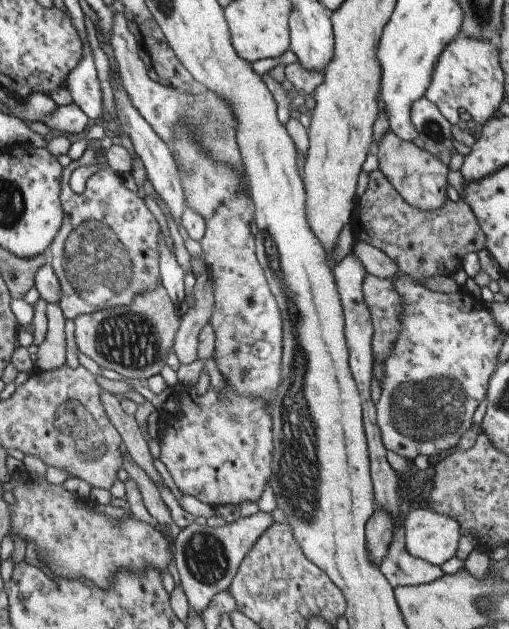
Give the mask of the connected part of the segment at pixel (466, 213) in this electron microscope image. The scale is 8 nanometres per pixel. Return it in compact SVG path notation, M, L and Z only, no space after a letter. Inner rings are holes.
M377 168L369 174L369 183L366 192L356 200L356 209L351 218L352 231L356 241L363 241L385 252L390 259L397 263L398 275L409 275L413 281L421 284L421 281L435 277L435 275L452 276L459 265L462 265L463 256L471 251L479 252L486 247L485 234L475 219L475 213L465 203L463 198L458 201L445 199L445 204L435 211L421 211L417 209L389 183L383 172Z

